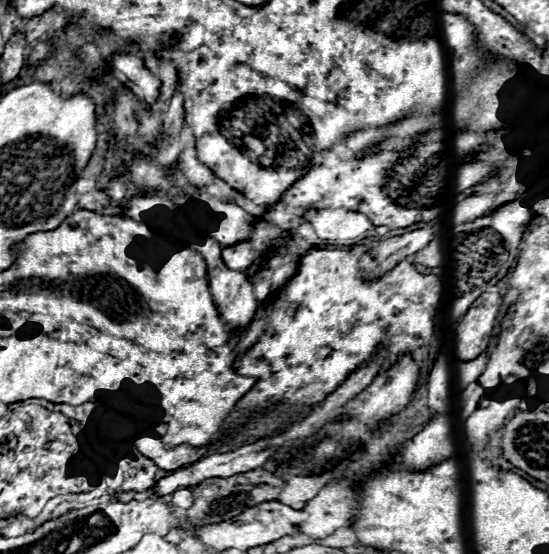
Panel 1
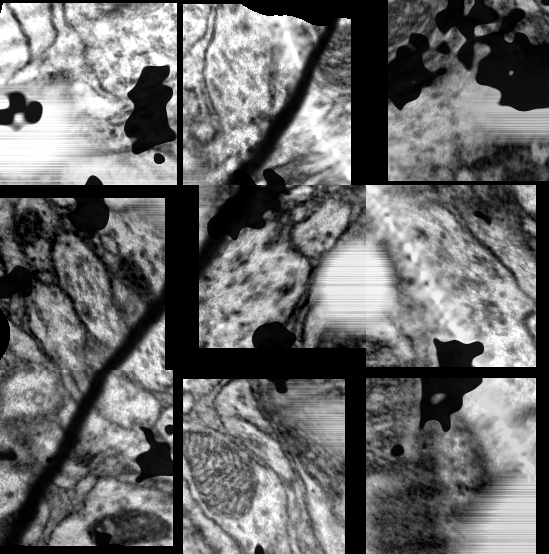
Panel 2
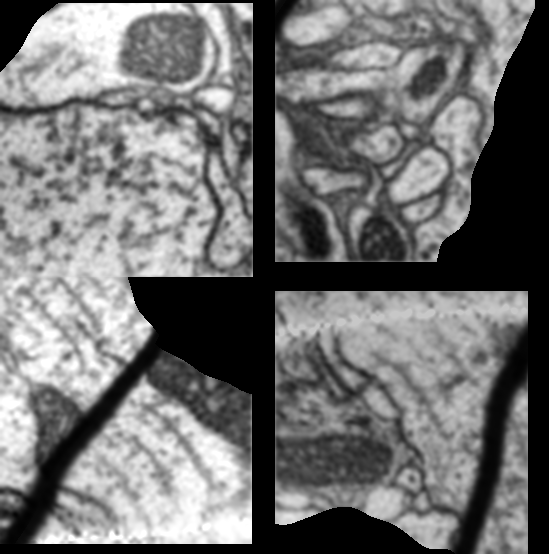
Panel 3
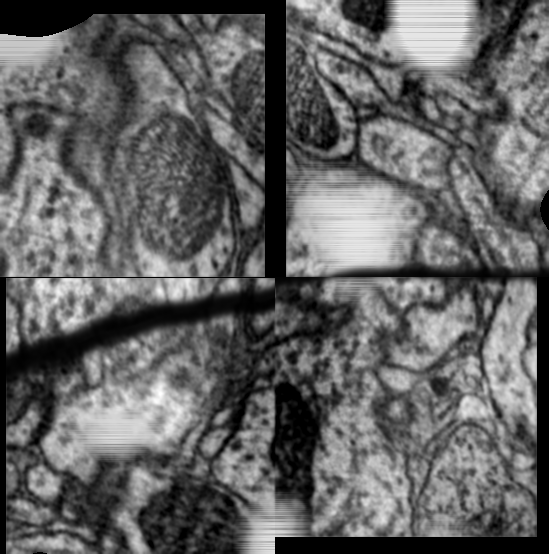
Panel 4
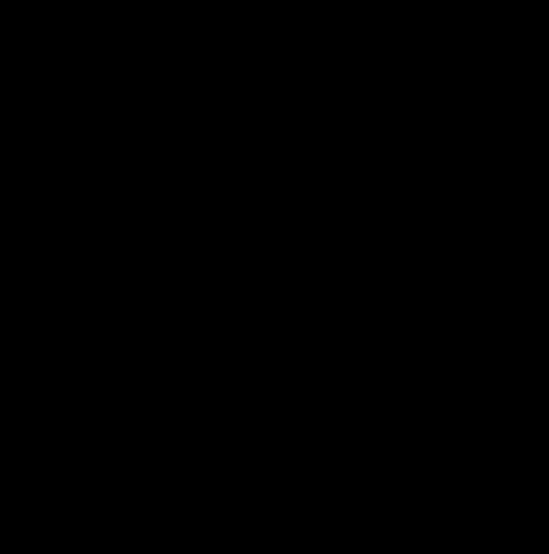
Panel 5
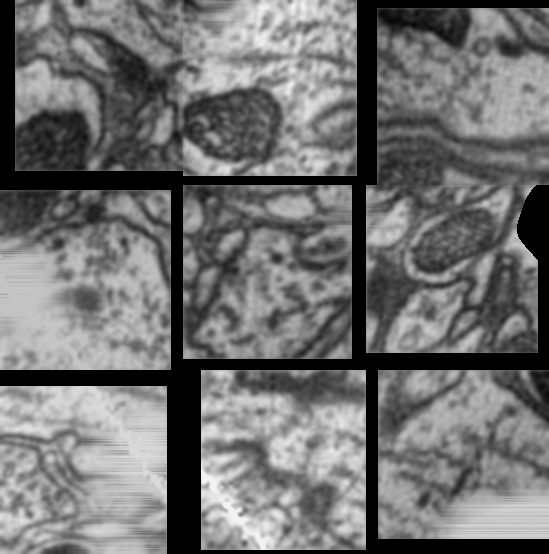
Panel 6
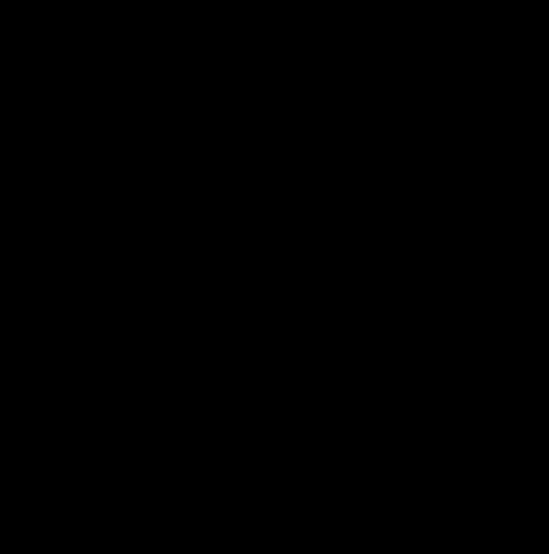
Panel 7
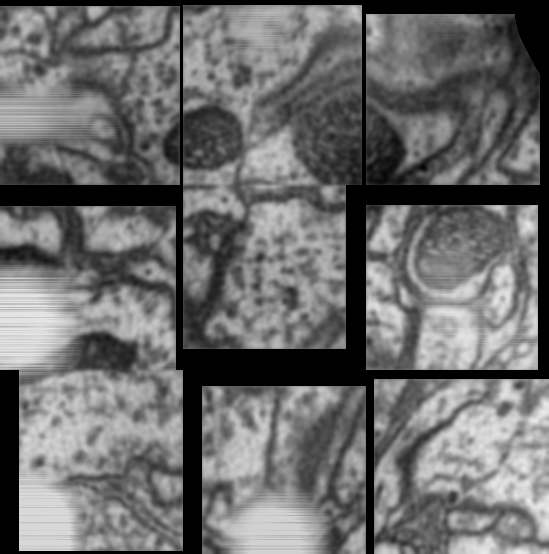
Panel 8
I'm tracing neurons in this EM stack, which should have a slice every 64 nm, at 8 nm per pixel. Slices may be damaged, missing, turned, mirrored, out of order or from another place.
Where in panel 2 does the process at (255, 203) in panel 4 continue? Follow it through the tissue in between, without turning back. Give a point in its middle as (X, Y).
(235, 401)

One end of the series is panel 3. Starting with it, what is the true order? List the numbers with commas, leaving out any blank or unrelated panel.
3, 6, 1, 8, 4, 2

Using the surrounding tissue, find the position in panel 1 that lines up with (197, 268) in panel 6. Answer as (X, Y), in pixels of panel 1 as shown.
(256, 305)

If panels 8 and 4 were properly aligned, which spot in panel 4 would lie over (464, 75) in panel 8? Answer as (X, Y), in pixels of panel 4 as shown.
(121, 47)

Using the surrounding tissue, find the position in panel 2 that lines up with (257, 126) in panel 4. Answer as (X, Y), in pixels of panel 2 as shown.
(234, 451)

